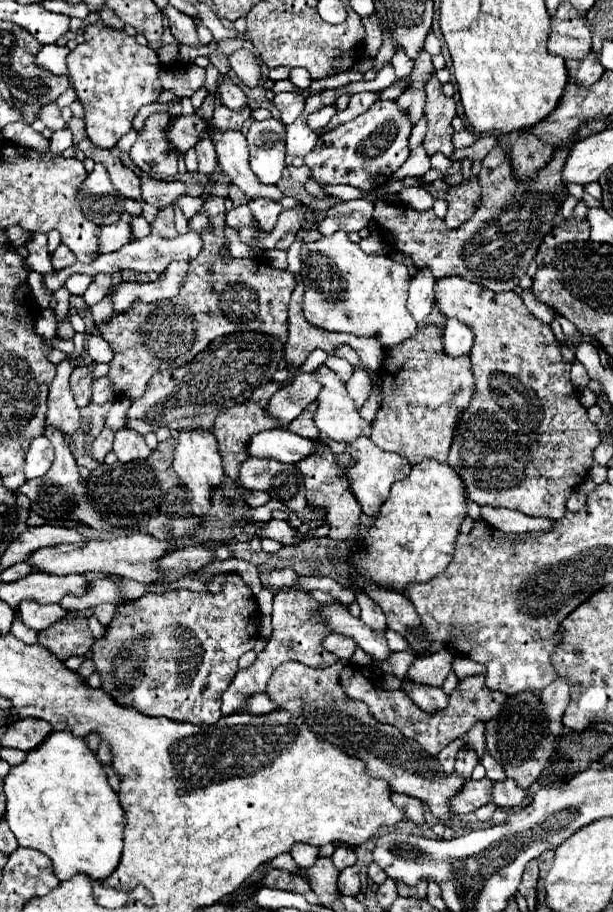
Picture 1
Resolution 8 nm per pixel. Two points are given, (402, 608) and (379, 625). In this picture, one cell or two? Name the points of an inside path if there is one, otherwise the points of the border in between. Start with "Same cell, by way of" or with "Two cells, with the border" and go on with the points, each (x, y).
Two cells, with the border (364, 589), (364, 593), (367, 593), (382, 608), (382, 611), (384, 611), (384, 613), (386, 614), (387, 627)

